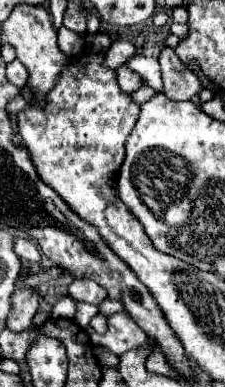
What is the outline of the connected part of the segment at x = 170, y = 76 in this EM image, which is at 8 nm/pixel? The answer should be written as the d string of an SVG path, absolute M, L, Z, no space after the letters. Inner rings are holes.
M164 46L160 52L160 66L162 66L162 78L164 78L164 94L178 102L178 100L190 100L202 90L200 80L180 62L180 58L174 54L172 48Z

